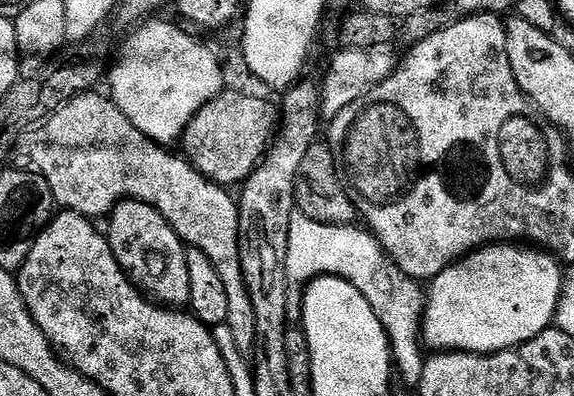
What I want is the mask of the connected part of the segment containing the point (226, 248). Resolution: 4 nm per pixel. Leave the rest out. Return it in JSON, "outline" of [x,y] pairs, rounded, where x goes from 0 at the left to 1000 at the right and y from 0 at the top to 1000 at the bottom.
{"outline":[[[167,227],[139,235],[68,318],[37,341],[31,354],[37,389],[56,412],[51,417],[61,432],[80,449],[92,508],[106,528],[155,551],[181,551],[211,505],[246,505],[268,520],[268,530],[275,530],[275,540],[282,540],[282,551],[296,561],[322,619],[352,631],[359,652],[373,662],[373,682],[380,682],[387,722],[394,722],[394,818],[402,876],[416,896],[420,889],[422,896],[437,902],[446,884],[449,811],[443,803],[443,763],[436,763],[436,732],[429,732],[422,692],[418,520],[413,497],[395,472],[355,447],[319,391],[305,394],[287,366],[258,354],[254,338],[247,338],[247,328],[240,328],[240,318],[233,318],[233,308],[226,308],[226,298],[220,298],[213,278],[206,278],[193,247],[186,240],[172,242],[171,235]]]}

